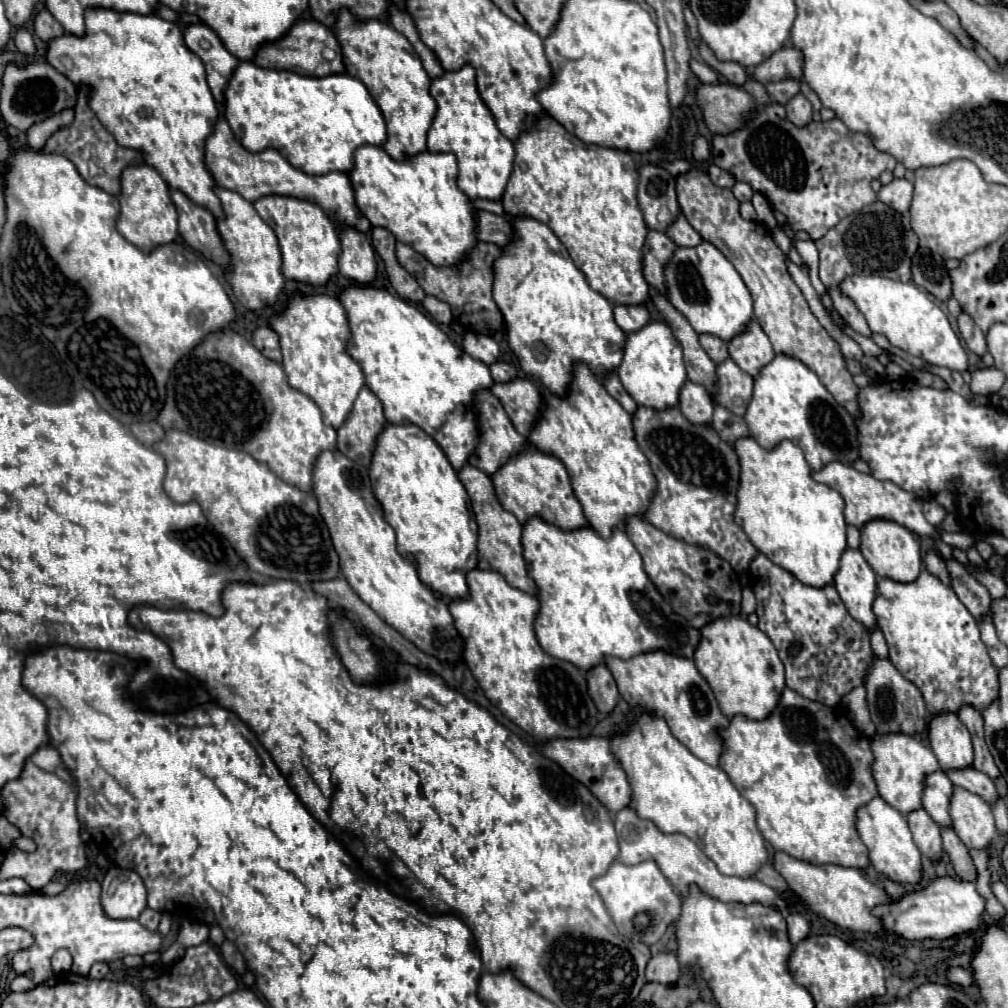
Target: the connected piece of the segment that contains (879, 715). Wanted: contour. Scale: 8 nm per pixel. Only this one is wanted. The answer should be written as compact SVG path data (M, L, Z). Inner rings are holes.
M873 657L873 661L869 663L867 675L863 679L863 685L867 689L867 705L871 711L871 719L877 727L877 733L907 733L907 735L915 735L921 733L927 727L927 707L923 701L923 695L919 693L919 689L907 681L897 667L889 661L889 659L881 659L881 657Z

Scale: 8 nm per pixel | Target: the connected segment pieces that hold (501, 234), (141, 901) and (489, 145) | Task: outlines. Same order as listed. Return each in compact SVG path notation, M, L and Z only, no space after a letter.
M475 211L475 235L479 241L485 241L485 243L495 243L499 247L503 247L513 231L511 231L511 223L505 219L505 217L499 217L499 215L493 215L493 213L487 213L487 211Z
M109 869L101 883L101 905L109 919L137 919L147 907L147 891L141 877L135 871L123 873L121 869Z
M463 65L459 71L445 71L431 81L431 97L437 103L435 119L427 133L427 149L453 153L457 157L457 187L469 197L499 201L513 171L513 143L495 125L495 119L475 87L475 69Z

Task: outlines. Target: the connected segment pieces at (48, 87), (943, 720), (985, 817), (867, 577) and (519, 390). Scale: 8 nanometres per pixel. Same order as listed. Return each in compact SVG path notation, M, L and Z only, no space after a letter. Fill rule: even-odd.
M27 63L7 65L1 77L1 113L7 125L15 127L17 131L27 131L31 125L45 121L65 109L73 109L77 105L77 87L55 71L49 63Z
M937 713L931 717L929 743L941 769L957 769L973 763L971 735L957 713Z
M953 787L949 813L951 827L969 849L985 849L993 843L997 835L993 813L989 803L979 795L963 787Z
M847 547L841 555L839 569L835 573L833 583L851 617L855 617L867 629L877 627L875 615L871 611L871 603L877 595L875 579L877 575L863 559L863 555L857 549Z
M515 377L507 383L495 383L491 393L499 397L505 413L509 415L513 427L521 435L529 435L541 407L541 389L529 379Z

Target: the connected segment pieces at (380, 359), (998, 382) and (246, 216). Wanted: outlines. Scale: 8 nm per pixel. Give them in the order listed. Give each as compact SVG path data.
M349 285L341 289L337 299L347 311L351 329L347 353L361 365L367 387L383 403L385 419L395 425L419 425L427 435L431 435L439 443L449 463L455 469L461 469L469 453L475 449L479 437L475 415L471 413L473 393L477 389L489 389L493 385L487 365L483 361L475 361L465 351L457 349L425 313L421 313L417 307L409 305L401 297L391 295L387 289L379 289L373 285Z
M997 367L981 369L981 371L973 373L971 391L977 395L993 395L1003 387L1005 381L1007 381L1007 375L1003 371L999 371Z
M215 187L215 193L221 199L225 213L223 219L217 219L217 231L229 253L225 279L229 281L233 295L245 309L261 309L275 303L283 291L285 279L281 275L281 251L273 229L255 213L253 203L245 201L239 193L223 187Z

